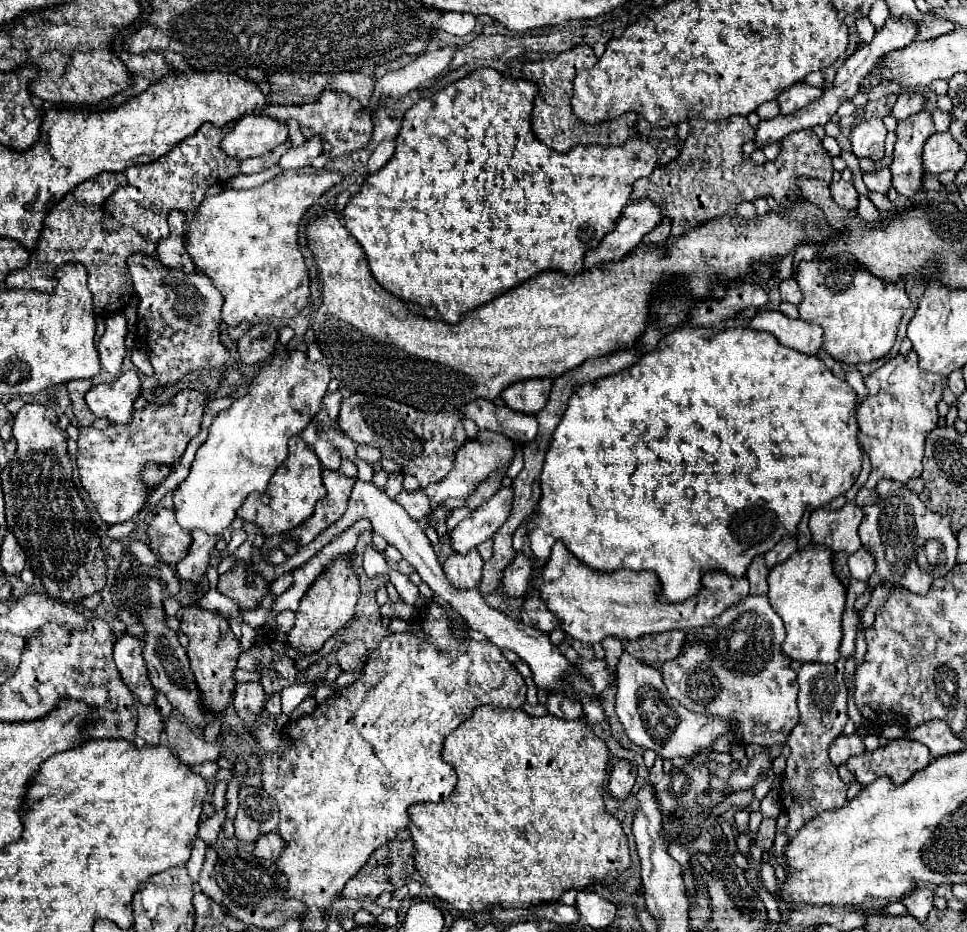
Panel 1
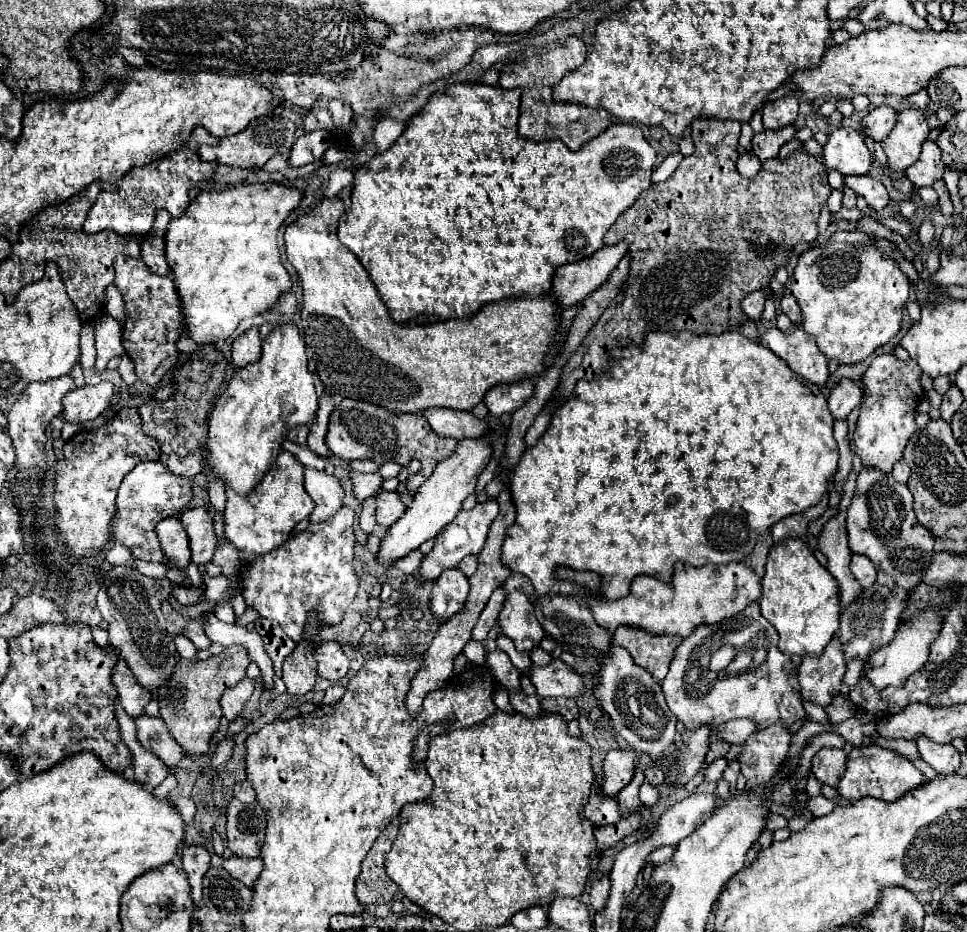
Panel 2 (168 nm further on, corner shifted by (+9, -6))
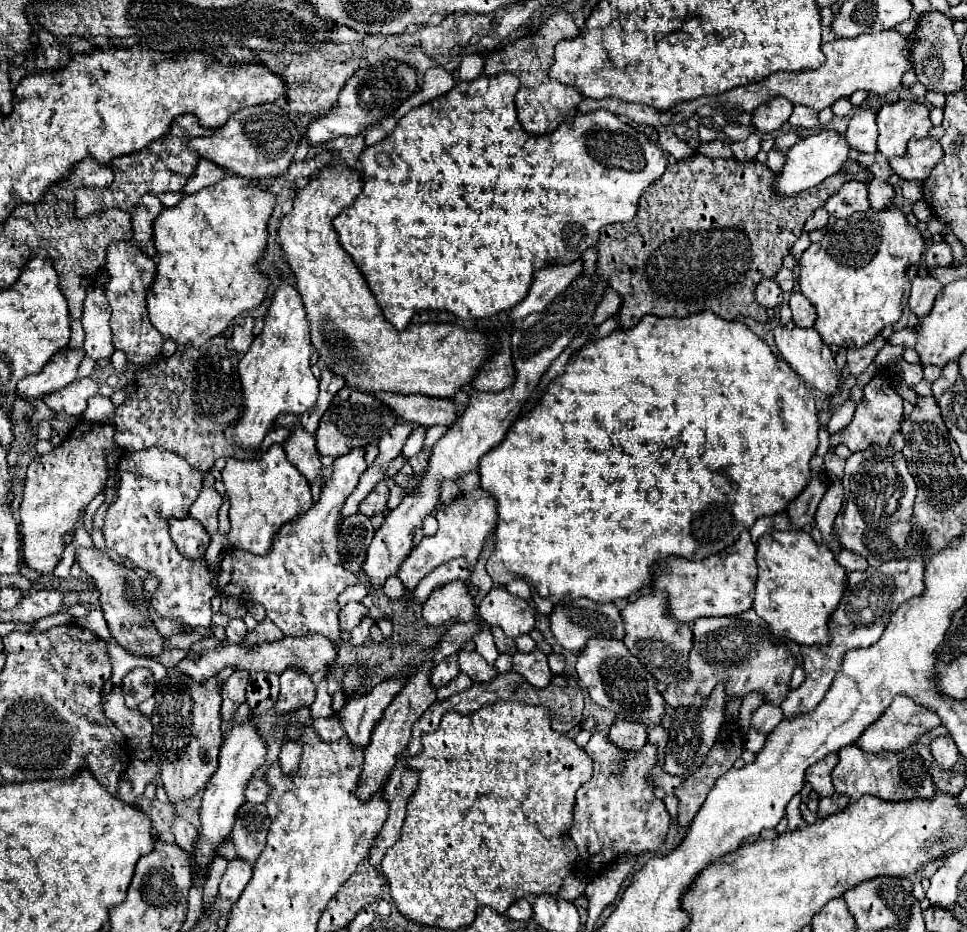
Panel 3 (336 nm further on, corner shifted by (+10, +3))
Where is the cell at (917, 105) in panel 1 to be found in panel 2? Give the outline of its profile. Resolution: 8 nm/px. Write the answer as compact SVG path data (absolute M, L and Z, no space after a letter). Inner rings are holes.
M882 105L882 107L874 107L874 111L866 113L862 121L864 121L868 133L872 135L872 139L882 141L886 137L886 133L892 131L892 127L896 123L896 115L898 115L896 109Z

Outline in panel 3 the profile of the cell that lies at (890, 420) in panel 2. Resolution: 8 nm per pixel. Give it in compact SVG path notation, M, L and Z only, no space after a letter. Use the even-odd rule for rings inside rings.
M877 372L877 376L871 378L871 382L863 388L863 400L857 404L851 424L831 436L831 446L835 448L839 444L845 444L851 452L865 450L869 444L887 446L891 434L899 430L901 420L903 420L903 398L891 388L889 376L885 372Z

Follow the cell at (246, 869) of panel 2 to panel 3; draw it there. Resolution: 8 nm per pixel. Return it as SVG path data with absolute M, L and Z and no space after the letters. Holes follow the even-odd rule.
M235 858L229 862L223 878L221 878L221 884L219 884L219 900L227 900L227 902L237 902L237 898L241 896L243 888L247 886L249 878L253 874L253 868L249 862L241 860L241 858Z

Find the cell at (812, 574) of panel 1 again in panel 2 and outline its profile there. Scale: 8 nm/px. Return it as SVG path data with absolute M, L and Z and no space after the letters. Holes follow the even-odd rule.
M784 539L782 543L772 545L762 579L762 599L758 603L762 615L780 633L778 647L782 653L798 657L816 657L824 653L824 647L836 633L840 617L836 587L830 571L818 563L802 539Z

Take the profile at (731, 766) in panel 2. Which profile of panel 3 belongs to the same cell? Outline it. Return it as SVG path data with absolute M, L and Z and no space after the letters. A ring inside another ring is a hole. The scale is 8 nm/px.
M749 730L747 736L745 736L745 748L751 750L751 752L759 752L765 744L765 734L763 732L757 732L757 730Z

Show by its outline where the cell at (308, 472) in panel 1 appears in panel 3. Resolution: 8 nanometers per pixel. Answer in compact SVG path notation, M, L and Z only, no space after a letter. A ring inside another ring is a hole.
M273 444L267 452L253 460L229 458L223 470L223 482L231 502L231 530L227 534L229 544L257 556L263 556L271 550L273 536L283 524L291 522L303 514L303 510L309 510L313 506L307 478L303 478L303 474L291 466L291 462L285 458L283 446L279 444Z

